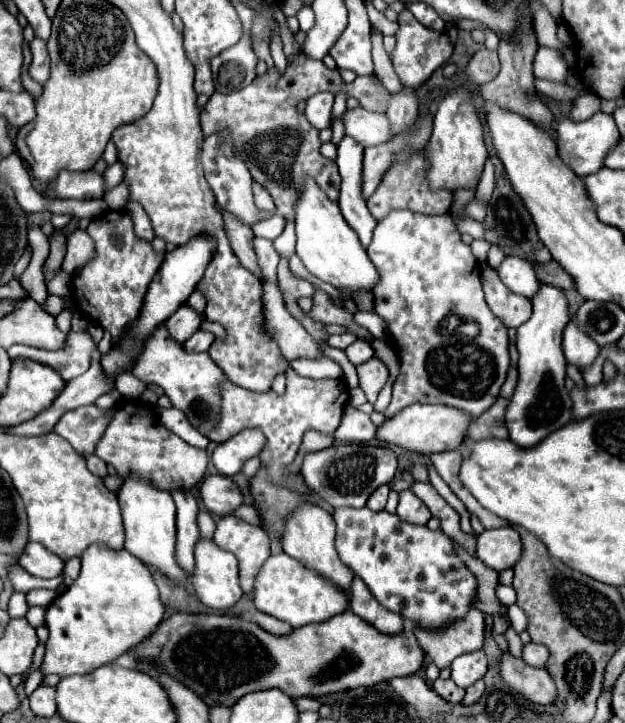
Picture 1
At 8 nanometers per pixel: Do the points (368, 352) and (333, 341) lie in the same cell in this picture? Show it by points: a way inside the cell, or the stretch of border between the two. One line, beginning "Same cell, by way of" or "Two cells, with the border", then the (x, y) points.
Two cells, with the border (344, 350), (346, 350), (346, 348), (348, 348), (348, 346), (352, 344), (352, 342), (355, 342), (357, 339)

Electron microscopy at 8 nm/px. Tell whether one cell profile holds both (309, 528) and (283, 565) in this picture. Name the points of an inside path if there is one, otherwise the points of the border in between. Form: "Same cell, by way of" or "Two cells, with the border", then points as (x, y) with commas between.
Two cells, with the border (280, 550), (283, 550), (288, 556), (295, 558), (310, 570), (320, 573), (325, 579), (334, 582), (334, 584), (348, 592)

